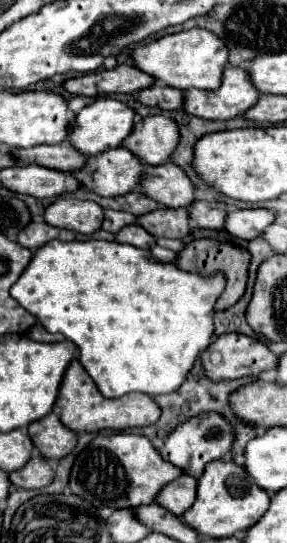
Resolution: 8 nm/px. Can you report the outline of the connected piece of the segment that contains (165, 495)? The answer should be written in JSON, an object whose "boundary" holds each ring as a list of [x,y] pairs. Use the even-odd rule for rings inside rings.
{"boundary":[[[179,476],[179,480],[171,480],[167,488],[163,488],[157,496],[155,502],[159,506],[165,506],[169,512],[181,516],[195,500],[195,488],[197,480],[191,476]]]}

